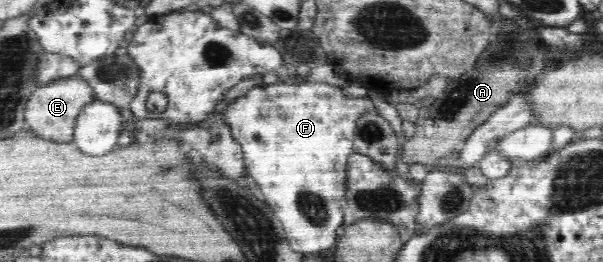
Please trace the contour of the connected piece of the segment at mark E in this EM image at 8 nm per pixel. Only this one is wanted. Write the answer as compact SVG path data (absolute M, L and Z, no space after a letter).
M77 76L56 79L48 85L36 88L28 98L24 119L28 129L48 141L73 141L73 129L82 109L96 101L93 89Z

